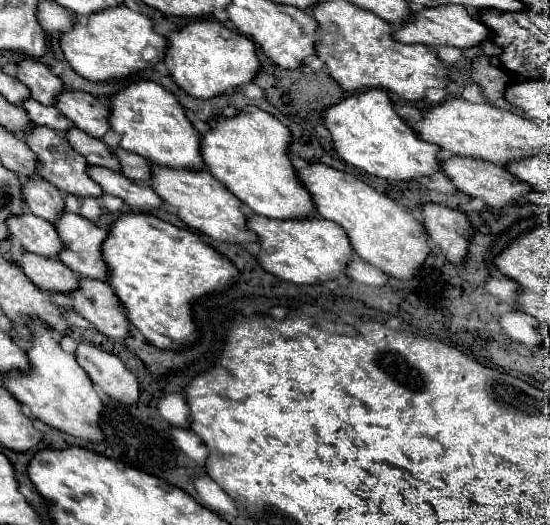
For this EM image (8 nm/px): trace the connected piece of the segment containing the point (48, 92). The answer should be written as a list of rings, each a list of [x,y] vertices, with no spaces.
[[[32,58],[20,60],[18,80],[24,82],[32,98],[44,106],[52,106],[58,94],[64,90],[64,82],[58,76],[54,76],[42,62],[32,60]]]

